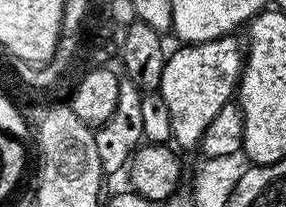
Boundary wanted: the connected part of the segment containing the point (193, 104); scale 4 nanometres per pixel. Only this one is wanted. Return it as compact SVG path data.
M236 36L220 37L214 41L185 43L168 54L163 67L160 95L163 103L167 103L167 112L171 114L171 131L173 141L185 149L196 150L201 144L207 127L211 127L211 119L223 111L223 107L234 100L237 86L241 84L241 71L245 68L245 49L236 41Z

